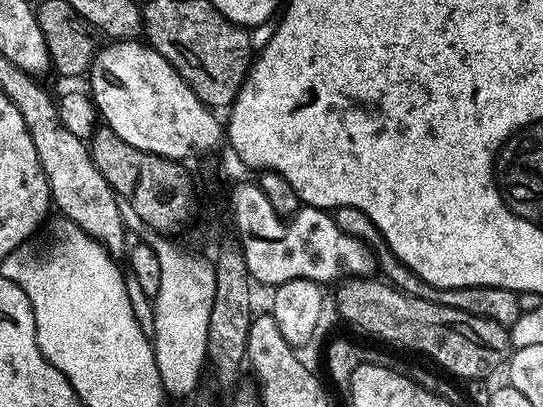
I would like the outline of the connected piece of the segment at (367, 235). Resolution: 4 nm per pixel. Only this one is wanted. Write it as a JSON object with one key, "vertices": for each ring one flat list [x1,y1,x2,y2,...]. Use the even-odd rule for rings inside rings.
{"vertices":[[341,207,334,213,336,222,341,231,346,235,350,235,354,239,358,239,365,247,367,247,372,256,376,258,379,272,386,278,388,284,393,285,396,289,400,289,403,293,408,293,412,297,418,299,426,299,430,303,438,303,442,307,454,307,466,311,470,315,478,315,490,319,494,323,510,327,519,319,521,315,518,307,518,299,515,293,511,293,509,289,502,287,462,287,461,289,439,289,430,283,426,283,418,275,414,275,410,271,410,267,406,267,401,263,395,255,390,251,390,247,386,243,386,239,382,239,382,235,378,231,378,227,374,227,374,223,370,219,370,215,366,215,362,211,358,211,358,207]]}

